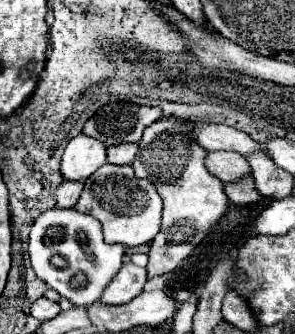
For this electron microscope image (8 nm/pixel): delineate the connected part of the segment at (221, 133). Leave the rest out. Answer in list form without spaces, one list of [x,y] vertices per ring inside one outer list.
[[[196,125],[194,127],[194,135],[196,141],[206,149],[206,151],[236,151],[244,157],[256,153],[256,151],[264,151],[264,145],[254,141],[250,135],[246,135],[244,131],[238,131],[234,127],[228,125]]]

